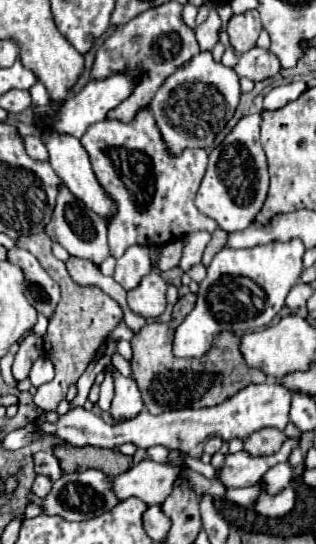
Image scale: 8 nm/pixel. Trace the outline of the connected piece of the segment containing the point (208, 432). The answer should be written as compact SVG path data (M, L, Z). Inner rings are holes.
M271 380L265 384L251 384L239 390L239 394L233 394L223 404L213 406L213 408L199 408L199 410L183 408L183 410L163 412L157 416L149 412L141 412L135 418L123 420L117 424L107 424L103 422L103 418L95 416L93 412L85 408L71 408L65 416L59 416L55 422L39 422L35 430L39 430L43 436L55 436L57 440L69 446L75 446L75 448L97 446L97 448L117 450L121 444L127 444L127 442L133 442L139 448L161 444L169 450L181 450L189 454L191 458L199 460L203 454L205 442L217 436L217 430L222 430L222 436L229 436L222 437L227 442L234 438L244 440L249 434L261 428L267 428L267 426L275 426L283 430L289 422L289 404L291 404L291 392L279 382ZM226 430L229 430L229 433Z

